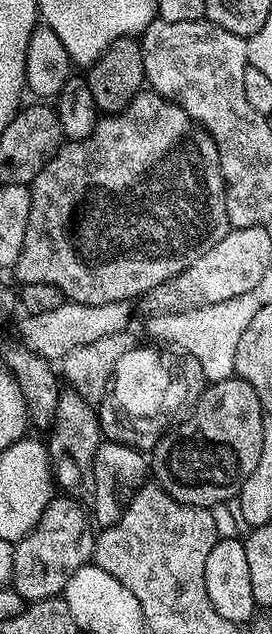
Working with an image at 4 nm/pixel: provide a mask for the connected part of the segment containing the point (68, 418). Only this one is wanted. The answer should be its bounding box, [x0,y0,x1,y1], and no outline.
[46,388,102,504]

